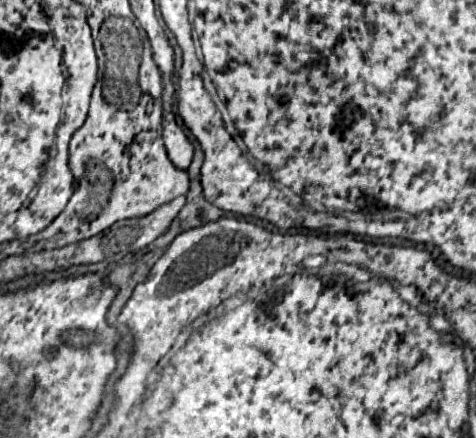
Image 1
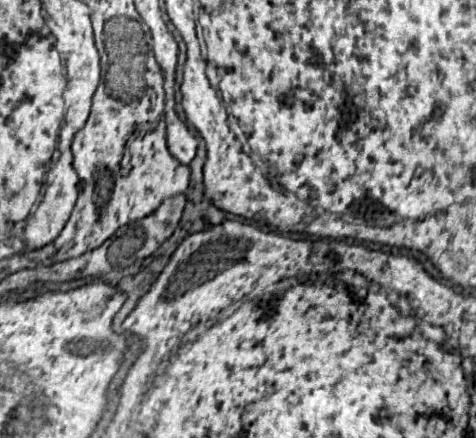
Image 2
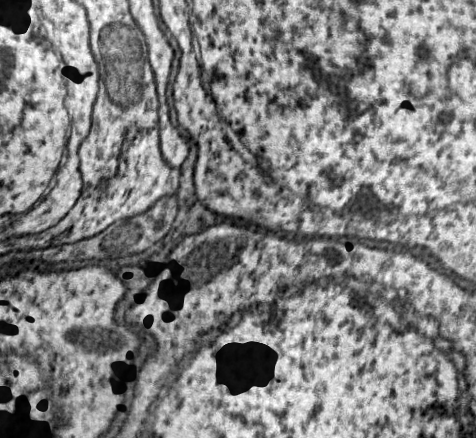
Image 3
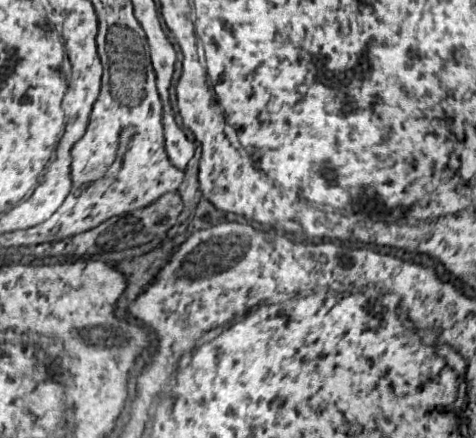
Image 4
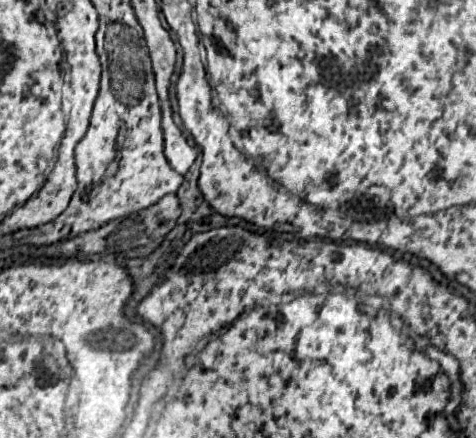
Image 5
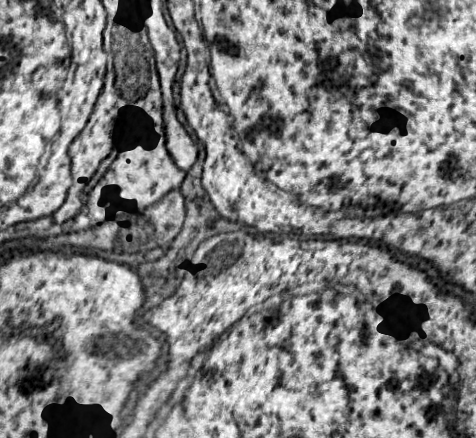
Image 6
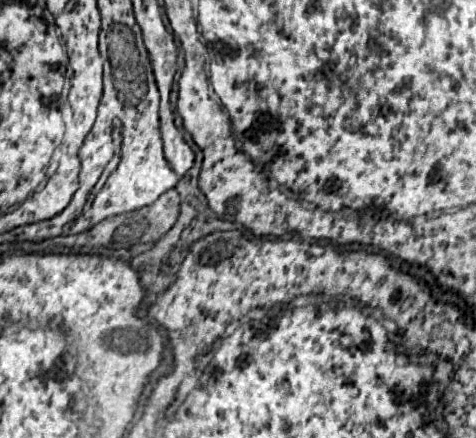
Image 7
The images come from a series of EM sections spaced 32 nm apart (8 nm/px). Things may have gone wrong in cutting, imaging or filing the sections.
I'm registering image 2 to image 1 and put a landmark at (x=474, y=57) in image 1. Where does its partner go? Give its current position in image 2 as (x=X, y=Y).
(x=464, y=50)

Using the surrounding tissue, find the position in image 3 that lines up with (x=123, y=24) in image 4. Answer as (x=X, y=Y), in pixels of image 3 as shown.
(x=119, y=24)

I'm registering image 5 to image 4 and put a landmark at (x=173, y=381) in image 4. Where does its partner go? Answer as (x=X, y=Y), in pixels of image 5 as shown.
(x=174, y=379)

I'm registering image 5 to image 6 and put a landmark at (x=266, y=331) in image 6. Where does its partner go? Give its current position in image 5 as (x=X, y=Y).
(x=268, y=335)

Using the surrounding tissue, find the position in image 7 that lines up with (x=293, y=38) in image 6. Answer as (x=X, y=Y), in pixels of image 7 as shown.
(x=291, y=42)

